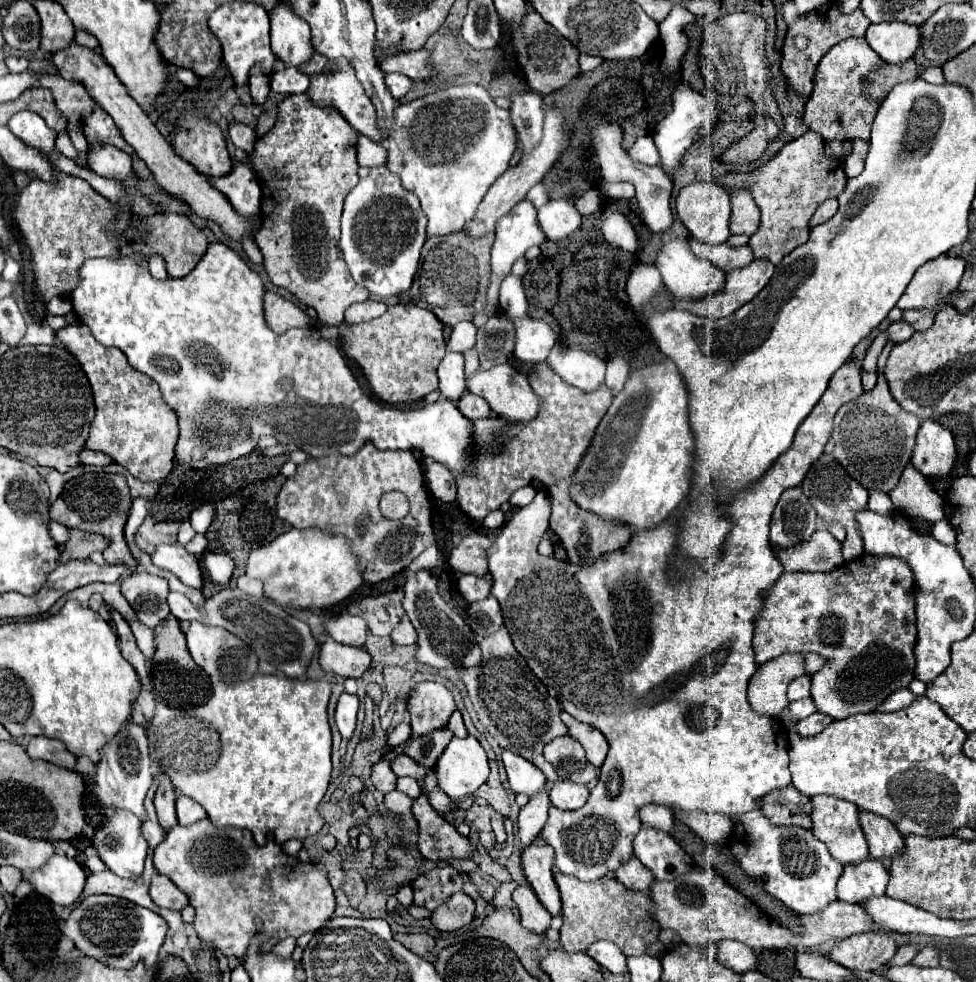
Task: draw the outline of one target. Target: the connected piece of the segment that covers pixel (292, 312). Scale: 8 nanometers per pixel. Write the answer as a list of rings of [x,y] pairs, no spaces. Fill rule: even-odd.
[[[274,292],[264,294],[264,320],[270,330],[284,334],[290,328],[310,328],[312,320],[292,302]]]

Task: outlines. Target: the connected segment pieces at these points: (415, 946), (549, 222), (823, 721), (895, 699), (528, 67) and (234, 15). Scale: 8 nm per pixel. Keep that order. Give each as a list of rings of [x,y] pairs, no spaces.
[[[396,934],[394,936],[402,946],[406,946],[408,950],[412,950],[418,956],[426,956],[428,952],[434,950],[436,942],[430,934]]]
[[[550,200],[538,210],[538,222],[548,240],[558,242],[568,238],[580,226],[580,212],[568,200]]]
[[[816,712],[816,714],[812,714],[812,716],[808,716],[808,718],[804,718],[804,720],[800,720],[798,722],[798,732],[802,734],[802,736],[814,736],[814,734],[818,734],[818,732],[822,732],[828,724],[832,724],[834,720],[830,718],[830,716],[826,716],[826,714],[822,714],[822,712]]]
[[[906,688],[906,690],[898,690],[898,692],[894,692],[878,710],[880,710],[880,712],[896,712],[896,710],[908,708],[914,700],[916,700],[916,696],[914,696],[908,688]]]
[[[536,12],[526,14],[520,30],[522,32],[518,32],[516,40],[514,40],[514,54],[526,74],[528,86],[532,90],[536,90],[540,94],[550,94],[550,92],[564,88],[570,80],[574,80],[574,76],[580,74],[580,66],[578,66],[580,52],[558,30],[554,30],[550,24],[546,24],[540,14],[536,14]]]
[[[228,2],[210,16],[208,26],[218,36],[224,50],[224,62],[238,86],[248,82],[248,72],[254,64],[260,64],[264,72],[270,72],[276,64],[276,56],[270,48],[270,18],[262,6],[250,2]]]

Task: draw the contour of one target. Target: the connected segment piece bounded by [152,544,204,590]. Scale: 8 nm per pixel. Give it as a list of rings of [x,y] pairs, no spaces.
[[[160,544],[156,546],[156,552],[152,554],[152,562],[176,574],[186,586],[192,586],[198,590],[202,588],[204,578],[202,578],[200,562],[196,560],[194,554],[188,554],[186,548],[178,544]]]

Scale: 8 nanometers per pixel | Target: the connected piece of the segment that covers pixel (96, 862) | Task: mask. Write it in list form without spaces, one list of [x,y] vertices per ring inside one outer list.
[[[90,846],[88,850],[86,850],[86,858],[84,858],[84,866],[90,870],[90,872],[98,872],[98,870],[106,870],[106,866],[104,866],[104,862],[98,858],[98,854],[96,854],[96,850]]]

